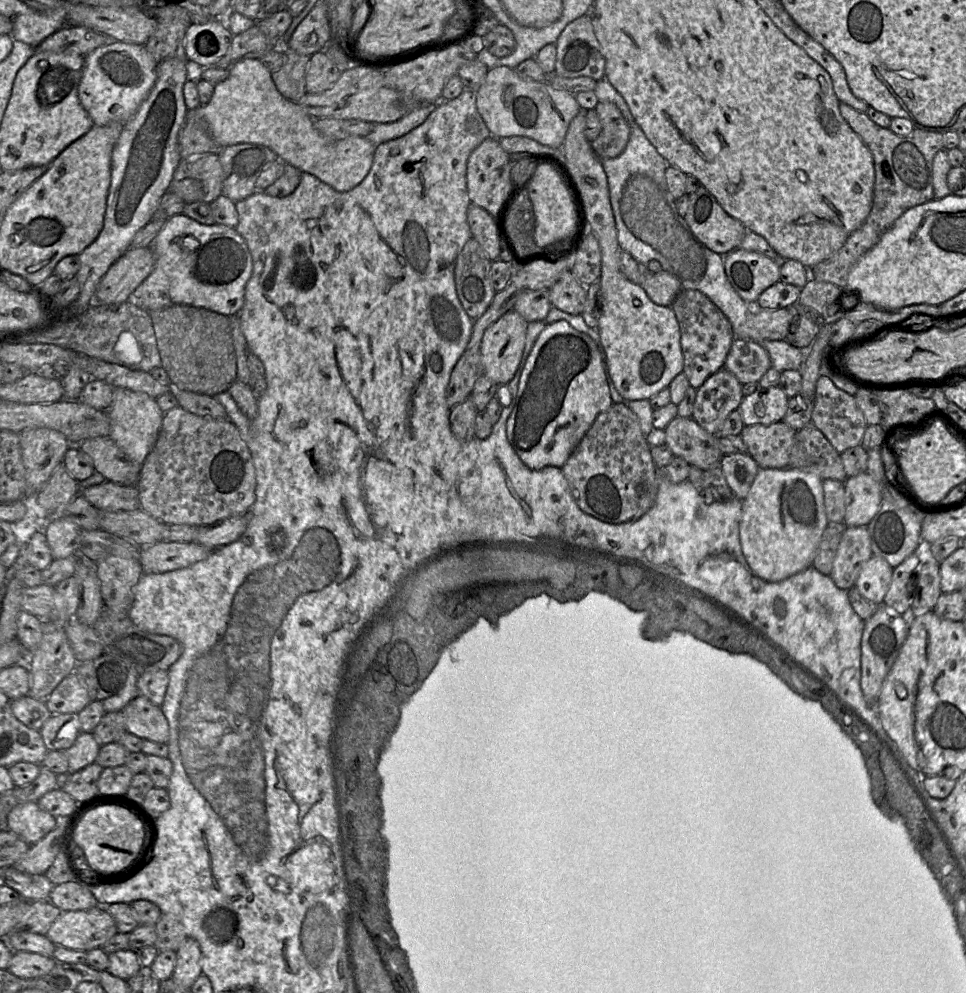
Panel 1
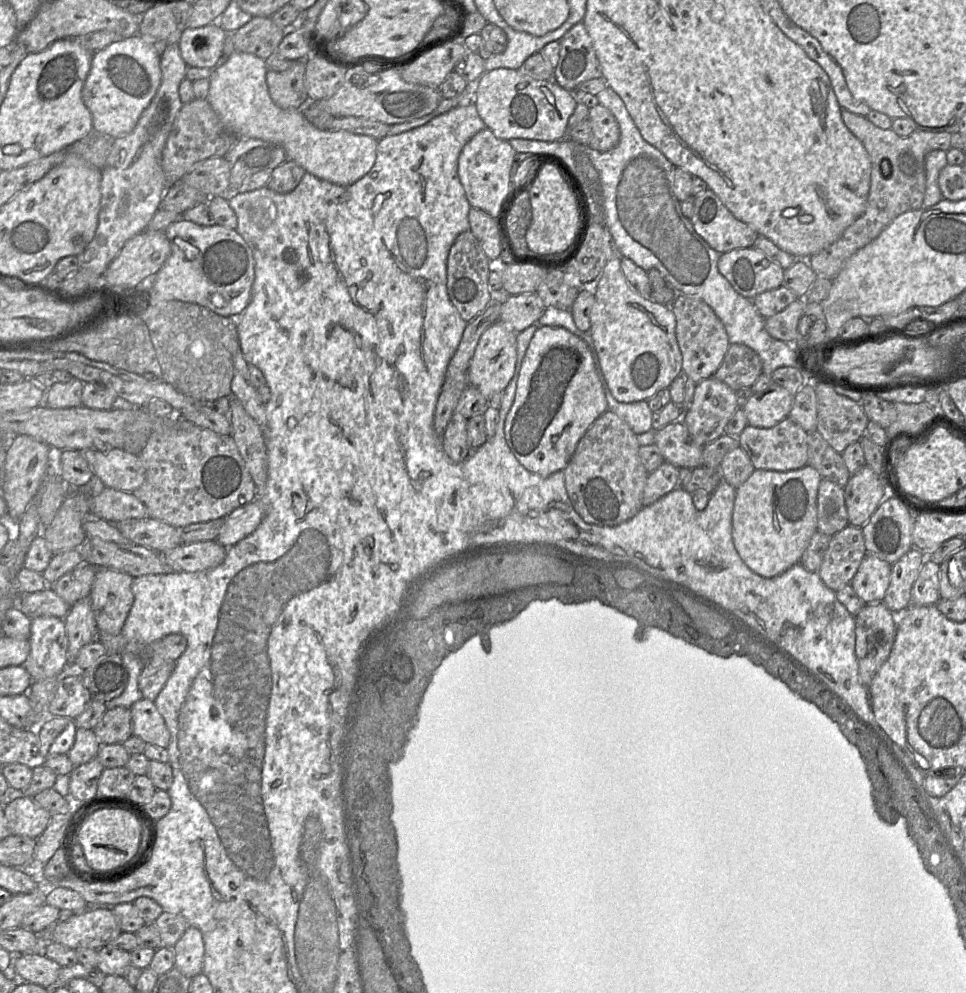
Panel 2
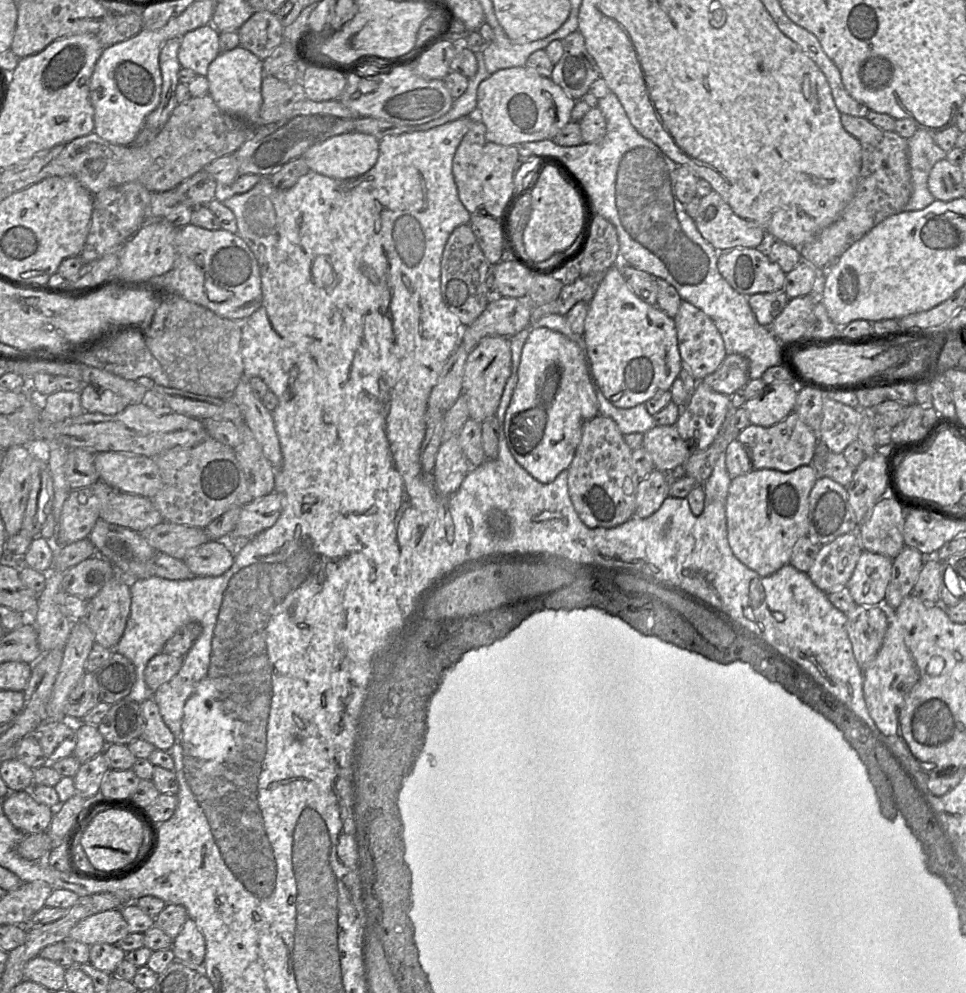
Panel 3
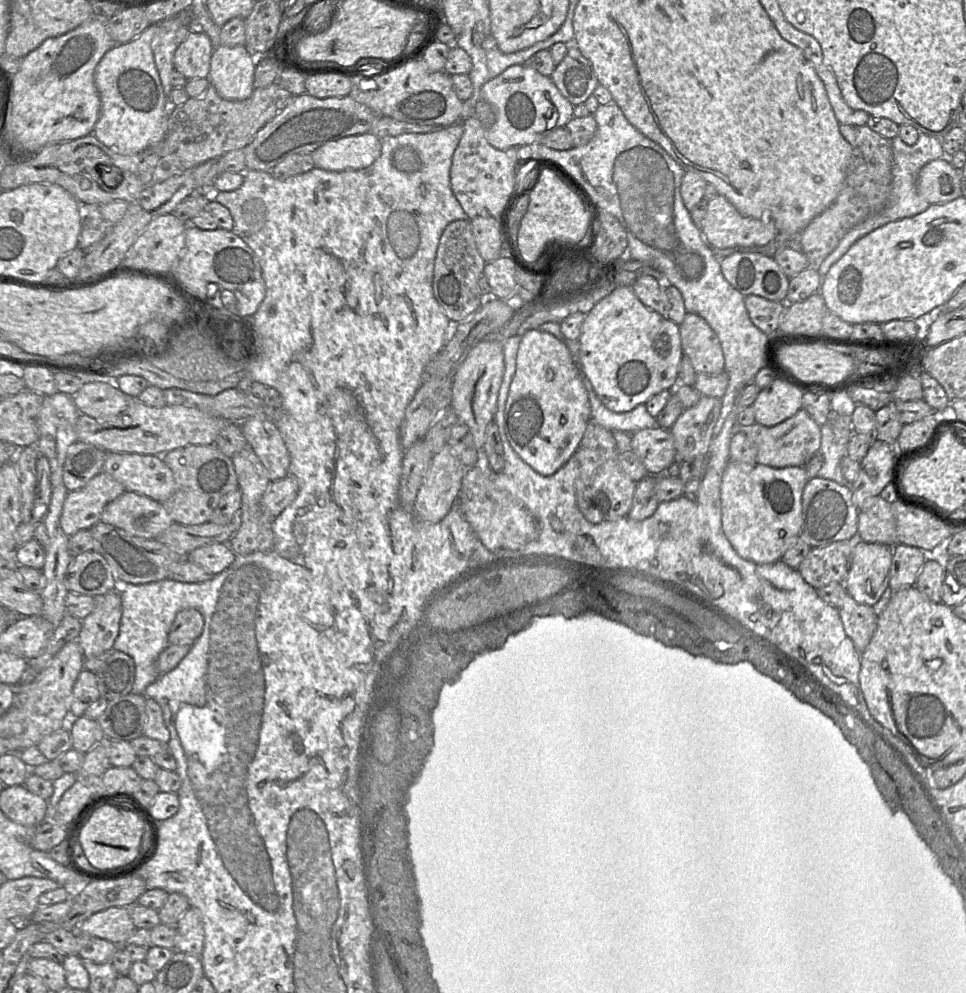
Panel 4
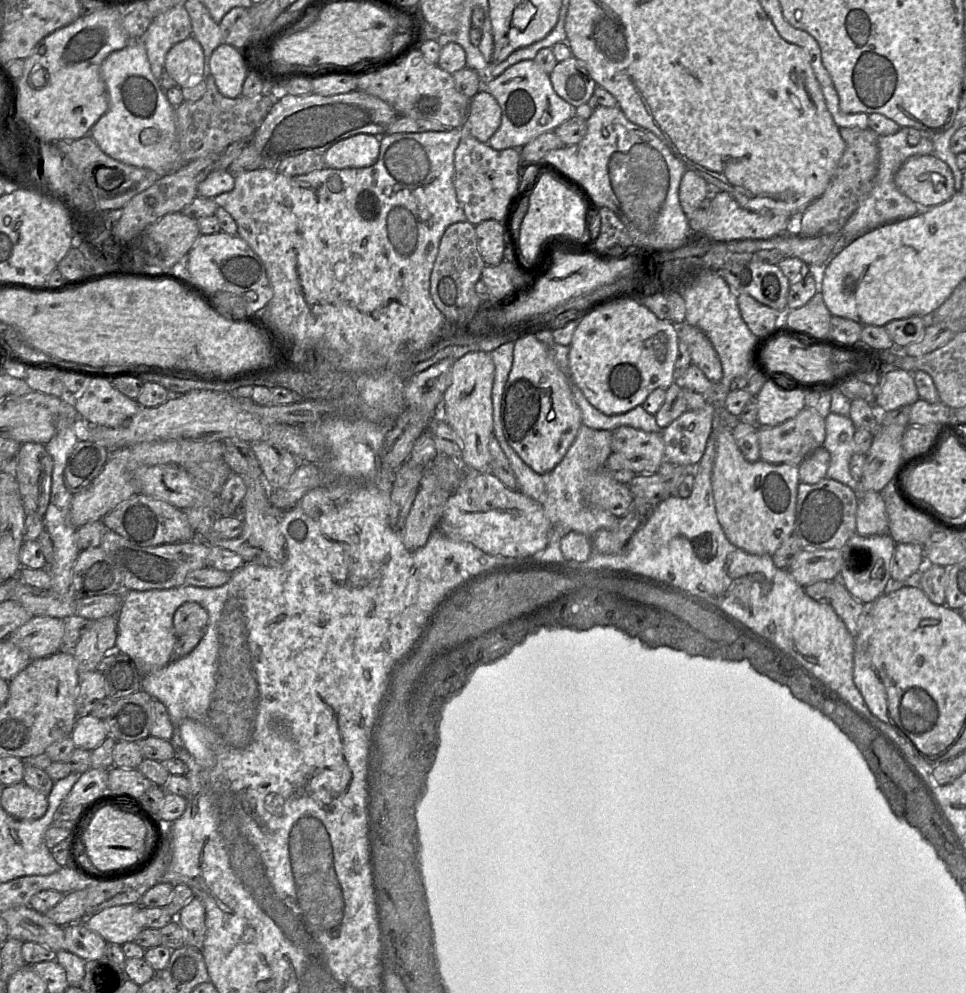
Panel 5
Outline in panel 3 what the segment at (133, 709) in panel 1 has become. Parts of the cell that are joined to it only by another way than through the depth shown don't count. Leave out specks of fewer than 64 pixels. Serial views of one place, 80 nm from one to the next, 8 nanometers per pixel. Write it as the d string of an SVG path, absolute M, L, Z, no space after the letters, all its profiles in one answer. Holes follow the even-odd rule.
M149 698L141 703L144 716L144 729L141 738L156 749L168 751L173 745L173 734L160 714L156 702Z

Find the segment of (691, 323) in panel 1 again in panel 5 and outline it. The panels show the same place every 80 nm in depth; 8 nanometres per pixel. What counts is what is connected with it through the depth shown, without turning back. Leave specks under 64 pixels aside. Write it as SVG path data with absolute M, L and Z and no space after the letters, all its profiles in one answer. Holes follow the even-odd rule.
M683 322L678 327L678 337L688 348L691 363L696 365L714 385L723 376L722 366L712 343L699 328Z

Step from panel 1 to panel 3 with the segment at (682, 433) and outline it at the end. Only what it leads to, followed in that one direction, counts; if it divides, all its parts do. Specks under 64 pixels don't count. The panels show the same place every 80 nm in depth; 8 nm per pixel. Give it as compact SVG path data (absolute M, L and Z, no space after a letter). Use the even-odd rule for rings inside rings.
M675 425L654 426L643 433L642 447L650 454L654 469L670 472L691 455Z

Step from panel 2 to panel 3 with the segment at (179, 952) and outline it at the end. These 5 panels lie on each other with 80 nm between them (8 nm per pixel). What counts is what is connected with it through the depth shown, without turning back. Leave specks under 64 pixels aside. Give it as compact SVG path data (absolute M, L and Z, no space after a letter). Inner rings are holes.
M188 918L184 923L180 933L173 939L171 949L176 960L201 971L206 944L202 932L193 919Z

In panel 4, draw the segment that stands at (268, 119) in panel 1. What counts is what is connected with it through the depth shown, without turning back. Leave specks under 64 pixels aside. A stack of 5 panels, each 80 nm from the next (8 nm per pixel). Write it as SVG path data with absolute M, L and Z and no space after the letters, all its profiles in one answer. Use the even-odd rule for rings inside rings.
M245 45L215 48L210 60L208 80L217 94L230 101L248 99L253 91L257 59ZM366 132L329 141L312 154L316 168L326 171L359 170L371 166L381 154L381 139Z

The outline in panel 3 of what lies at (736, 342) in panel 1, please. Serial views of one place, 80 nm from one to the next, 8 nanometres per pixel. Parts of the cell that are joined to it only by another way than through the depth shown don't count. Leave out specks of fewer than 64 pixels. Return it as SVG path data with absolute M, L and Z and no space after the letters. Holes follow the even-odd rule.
M729 354L721 365L701 382L715 392L731 396L736 390L743 388L749 380L748 359L739 354Z

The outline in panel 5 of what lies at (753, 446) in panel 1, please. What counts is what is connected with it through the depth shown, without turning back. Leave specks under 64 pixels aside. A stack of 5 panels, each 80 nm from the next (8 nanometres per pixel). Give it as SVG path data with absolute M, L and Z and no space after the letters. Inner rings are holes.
M805 407L795 417L776 426L758 426L760 460L771 464L800 465L814 450L823 446L825 418Z

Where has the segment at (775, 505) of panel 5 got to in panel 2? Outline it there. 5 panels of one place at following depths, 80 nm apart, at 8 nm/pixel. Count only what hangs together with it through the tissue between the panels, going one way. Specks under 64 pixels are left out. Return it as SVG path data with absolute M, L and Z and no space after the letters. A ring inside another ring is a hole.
M810 465L787 472L755 469L735 491L732 538L743 562L756 574L773 578L800 564L812 535L817 531L817 492L822 477Z

